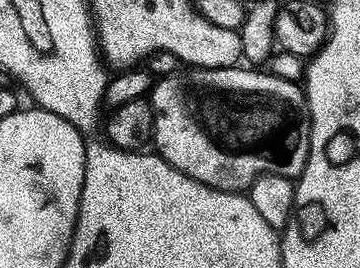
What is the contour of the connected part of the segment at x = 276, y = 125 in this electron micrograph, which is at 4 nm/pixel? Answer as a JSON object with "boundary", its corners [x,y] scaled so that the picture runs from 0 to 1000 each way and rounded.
{"boundary":[[[700,246],[544,254],[542,261],[522,261],[514,284],[467,284],[458,299],[436,295],[422,321],[417,384],[422,392],[422,422],[428,425],[422,537],[439,578],[506,649],[517,649],[572,694],[600,701],[608,716],[686,720],[700,683],[722,657],[831,664],[856,601],[856,578],[861,575],[861,493],[867,485],[867,433],[856,422],[856,362],[847,358],[844,332],[831,310],[797,302],[794,291],[758,280],[753,265],[714,261]]]}

